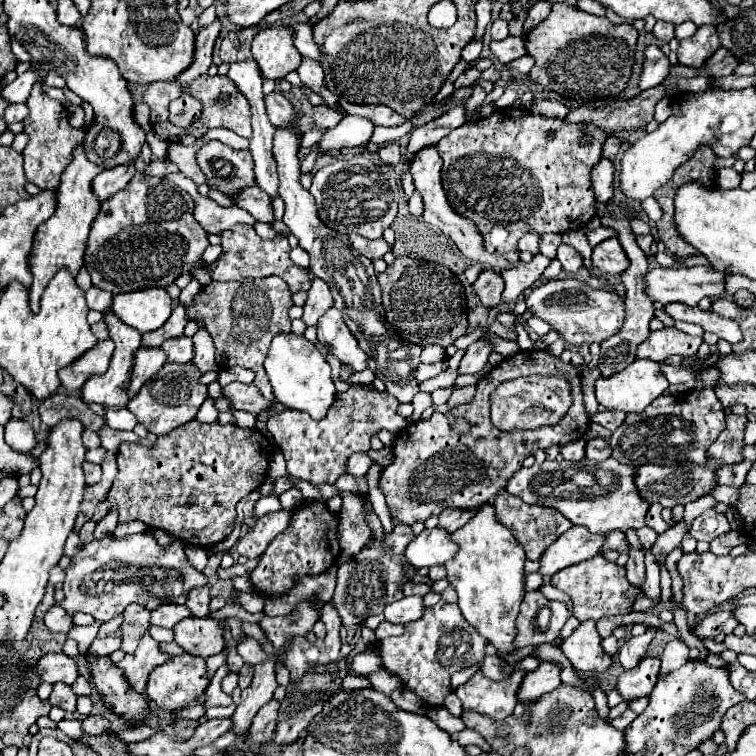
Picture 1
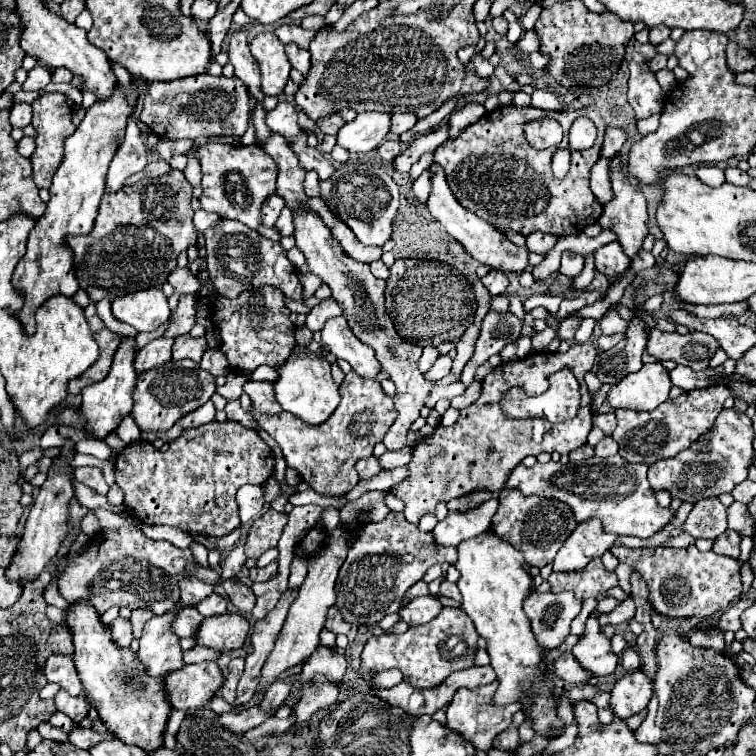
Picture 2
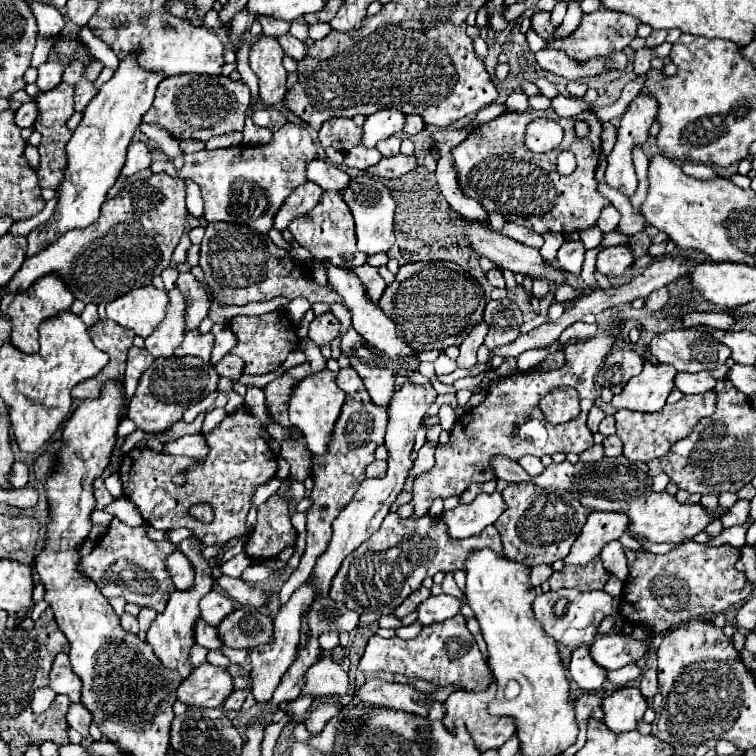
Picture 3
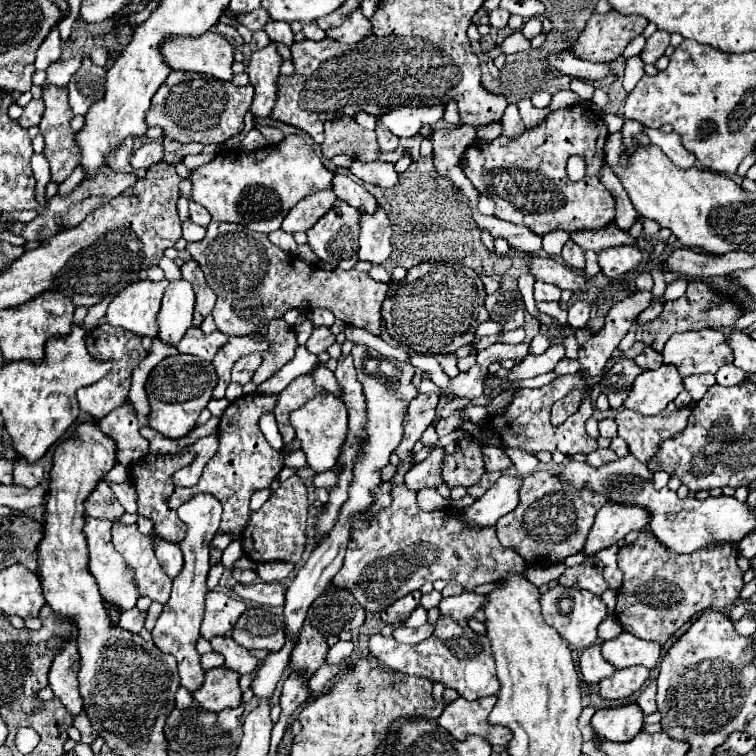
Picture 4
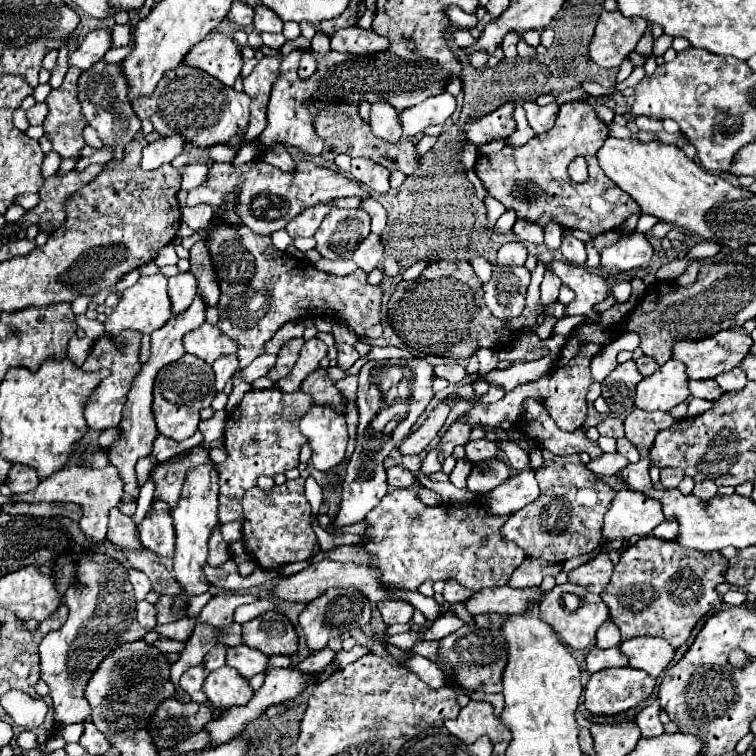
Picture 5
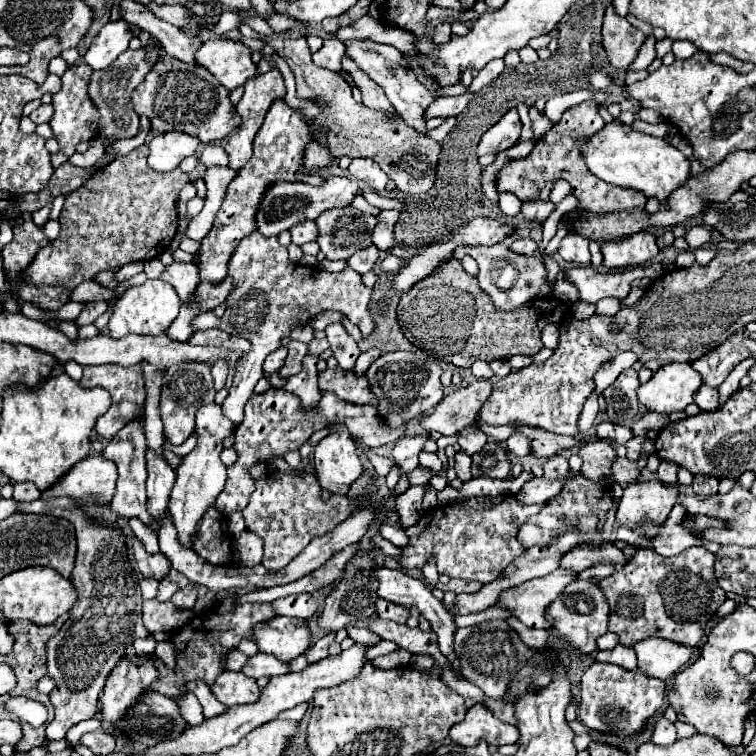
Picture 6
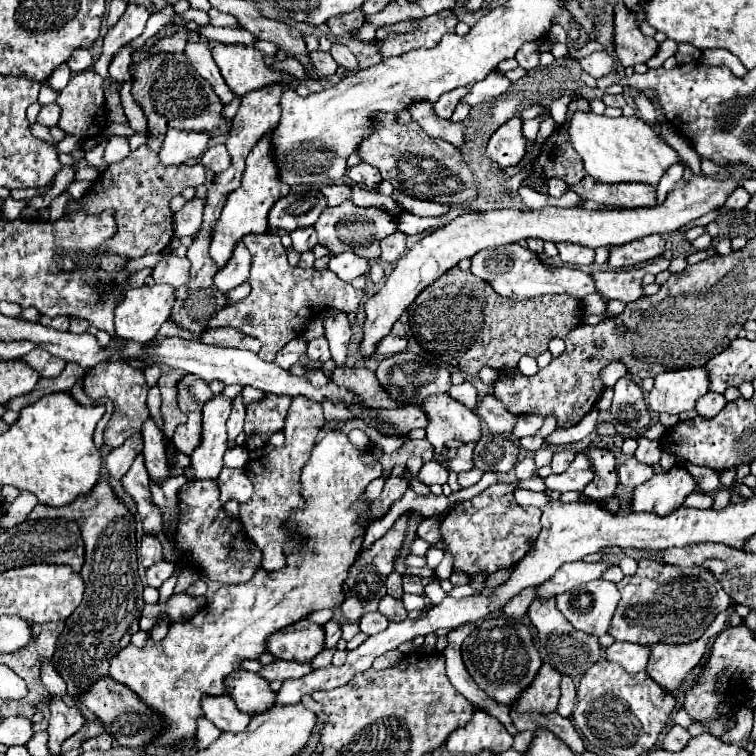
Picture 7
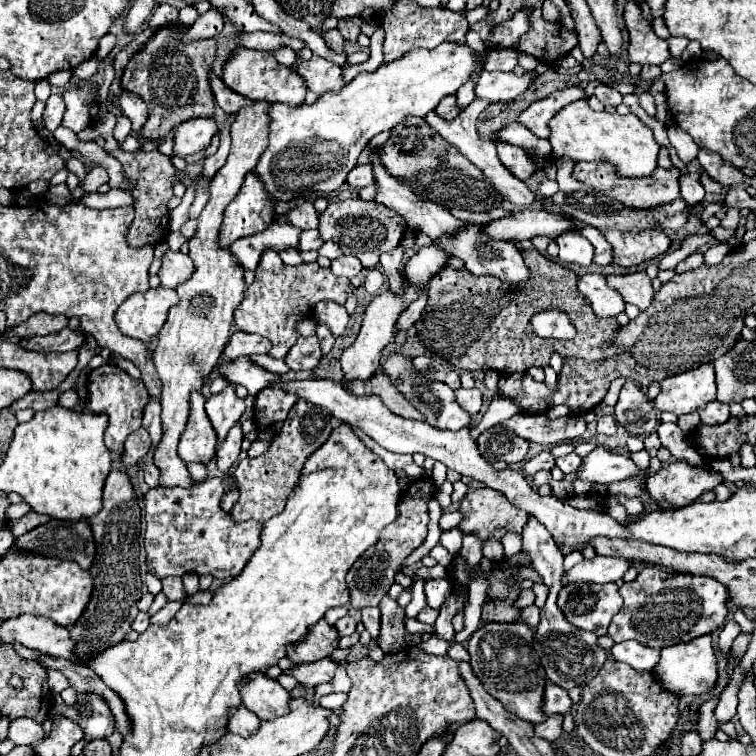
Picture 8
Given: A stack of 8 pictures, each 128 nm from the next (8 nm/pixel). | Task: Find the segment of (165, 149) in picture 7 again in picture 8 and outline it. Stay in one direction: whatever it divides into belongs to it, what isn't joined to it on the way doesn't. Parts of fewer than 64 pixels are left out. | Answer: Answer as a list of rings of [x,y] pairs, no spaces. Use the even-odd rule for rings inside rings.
[[[196,118],[190,122],[182,122],[174,130],[174,152],[172,156],[190,156],[196,152],[204,152],[210,146],[214,132],[218,130],[212,118]]]

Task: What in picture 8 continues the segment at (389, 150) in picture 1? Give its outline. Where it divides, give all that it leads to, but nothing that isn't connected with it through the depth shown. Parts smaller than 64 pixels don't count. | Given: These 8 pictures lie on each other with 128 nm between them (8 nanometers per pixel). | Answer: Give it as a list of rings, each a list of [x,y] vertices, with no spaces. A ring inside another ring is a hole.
[[[334,28],[334,30],[330,30],[328,34],[326,34],[326,44],[328,44],[328,48],[332,48],[334,52],[344,52],[344,38],[340,36],[340,32]]]

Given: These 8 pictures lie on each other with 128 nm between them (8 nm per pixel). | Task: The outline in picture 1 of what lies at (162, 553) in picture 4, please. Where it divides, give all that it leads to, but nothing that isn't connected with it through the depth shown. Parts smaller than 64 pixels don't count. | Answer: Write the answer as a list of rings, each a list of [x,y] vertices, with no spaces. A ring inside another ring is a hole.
[[[202,586],[202,588],[194,588],[194,590],[190,590],[188,600],[186,600],[186,606],[190,608],[190,612],[192,612],[196,618],[204,618],[204,616],[208,616],[210,588],[208,588],[208,586]]]

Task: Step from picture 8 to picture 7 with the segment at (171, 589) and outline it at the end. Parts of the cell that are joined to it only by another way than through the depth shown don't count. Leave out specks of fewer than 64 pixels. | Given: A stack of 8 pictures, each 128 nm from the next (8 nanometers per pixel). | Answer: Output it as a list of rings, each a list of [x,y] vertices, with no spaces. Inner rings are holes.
[[[162,560],[162,562],[152,564],[150,568],[146,568],[146,580],[148,580],[148,584],[150,584],[150,586],[160,588],[160,586],[162,586],[162,582],[164,582],[166,578],[170,578],[170,576],[172,576],[172,572],[174,572],[174,564],[170,564],[170,562]]]

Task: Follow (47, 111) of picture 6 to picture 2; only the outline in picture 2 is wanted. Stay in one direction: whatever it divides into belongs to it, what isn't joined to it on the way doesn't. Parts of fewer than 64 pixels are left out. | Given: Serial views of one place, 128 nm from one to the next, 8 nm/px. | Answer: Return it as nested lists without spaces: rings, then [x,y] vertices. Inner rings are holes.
[[[16,104],[10,110],[10,124],[12,128],[24,128],[32,120],[32,106],[30,104]]]

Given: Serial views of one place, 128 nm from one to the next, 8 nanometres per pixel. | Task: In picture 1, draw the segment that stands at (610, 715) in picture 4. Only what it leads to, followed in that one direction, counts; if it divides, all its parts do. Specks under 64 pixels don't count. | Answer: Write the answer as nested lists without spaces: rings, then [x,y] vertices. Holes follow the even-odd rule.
[[[646,656],[636,668],[620,674],[616,688],[626,702],[640,696],[648,696],[658,680],[658,672],[660,672],[660,658]]]

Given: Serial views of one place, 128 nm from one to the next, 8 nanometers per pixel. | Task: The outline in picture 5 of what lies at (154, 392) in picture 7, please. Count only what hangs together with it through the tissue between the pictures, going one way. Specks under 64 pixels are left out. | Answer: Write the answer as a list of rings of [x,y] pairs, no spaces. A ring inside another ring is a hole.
[[[217,411],[207,420],[201,420],[198,430],[203,434],[205,442],[211,442],[224,436],[224,428],[228,413],[226,411]]]

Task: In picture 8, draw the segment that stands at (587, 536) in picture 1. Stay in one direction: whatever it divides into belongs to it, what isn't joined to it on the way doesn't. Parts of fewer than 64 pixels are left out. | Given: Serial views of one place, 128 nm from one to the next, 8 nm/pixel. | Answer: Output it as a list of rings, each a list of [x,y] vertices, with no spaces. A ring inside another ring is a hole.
[[[676,460],[660,468],[660,472],[646,478],[644,490],[656,504],[670,504],[682,508],[694,502],[706,490],[714,490],[722,482],[722,476],[708,468],[694,468],[688,462]]]

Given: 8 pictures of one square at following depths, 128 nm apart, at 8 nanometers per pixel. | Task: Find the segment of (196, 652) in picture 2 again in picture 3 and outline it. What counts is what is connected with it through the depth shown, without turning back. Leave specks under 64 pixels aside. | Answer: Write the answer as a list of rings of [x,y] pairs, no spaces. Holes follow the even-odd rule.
[[[222,646],[220,652],[222,652],[222,654],[224,654],[231,663],[239,665],[242,665],[245,662],[248,654],[247,650],[226,648],[226,646]]]

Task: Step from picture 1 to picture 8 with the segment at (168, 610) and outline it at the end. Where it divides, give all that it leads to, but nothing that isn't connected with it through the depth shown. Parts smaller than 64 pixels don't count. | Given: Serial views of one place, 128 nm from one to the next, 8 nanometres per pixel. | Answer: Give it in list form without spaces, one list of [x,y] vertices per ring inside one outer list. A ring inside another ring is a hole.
[[[322,658],[318,662],[310,662],[310,664],[298,664],[290,670],[284,670],[284,674],[294,676],[306,688],[314,688],[322,682],[330,682],[334,678],[334,670],[336,670],[336,662],[330,658]]]

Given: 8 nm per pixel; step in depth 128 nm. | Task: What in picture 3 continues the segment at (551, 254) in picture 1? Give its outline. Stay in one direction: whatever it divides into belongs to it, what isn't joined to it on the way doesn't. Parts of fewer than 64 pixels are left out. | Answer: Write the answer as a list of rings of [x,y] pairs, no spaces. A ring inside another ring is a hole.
[[[512,222],[506,224],[502,234],[510,236],[510,238],[514,238],[514,240],[526,244],[526,246],[532,246],[532,248],[542,248],[542,244],[544,244],[544,238],[540,234],[534,234],[534,232],[526,230],[526,228],[518,226],[518,224],[512,224]]]

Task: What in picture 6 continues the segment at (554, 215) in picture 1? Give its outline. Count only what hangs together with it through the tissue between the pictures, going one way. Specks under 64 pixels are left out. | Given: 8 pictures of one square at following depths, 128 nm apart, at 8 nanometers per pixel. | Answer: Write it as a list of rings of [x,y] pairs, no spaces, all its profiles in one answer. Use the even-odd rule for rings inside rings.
[[[586,100],[582,104],[568,108],[562,114],[562,120],[558,124],[554,124],[554,128],[550,132],[546,132],[534,144],[532,152],[526,158],[508,160],[502,166],[502,170],[496,176],[498,194],[512,192],[522,202],[546,202],[556,180],[568,180],[572,186],[572,194],[578,198],[578,208],[574,208],[572,212],[566,214],[566,218],[572,222],[574,222],[574,218],[580,218],[584,212],[614,214],[614,212],[634,210],[634,208],[642,210],[646,204],[644,194],[638,194],[636,190],[630,190],[630,188],[618,188],[614,184],[606,184],[600,178],[594,178],[594,174],[590,174],[586,170],[586,160],[582,158],[580,146],[582,146],[582,142],[586,142],[586,138],[590,138],[590,134],[596,134],[604,126],[604,120],[598,114],[598,108],[600,106],[594,100]]]

